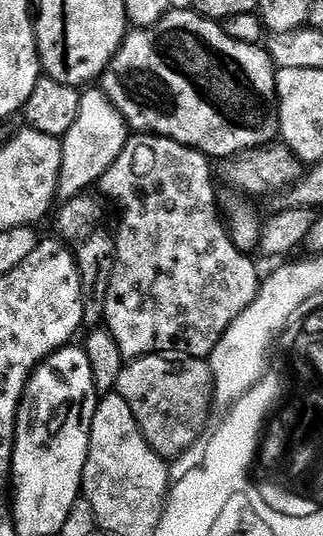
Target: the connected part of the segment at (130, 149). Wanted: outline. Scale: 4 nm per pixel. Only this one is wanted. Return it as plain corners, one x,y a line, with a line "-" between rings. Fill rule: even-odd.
140,135
130,137
124,146
120,156
102,177
100,177
97,188
111,199
120,213
125,210
123,196
131,188
131,178
137,184
137,194
153,192
153,198
161,198
159,194
167,194
165,188
193,188
199,196
217,196
217,186
211,181
212,161
189,145
183,145
179,141
170,140
167,136

